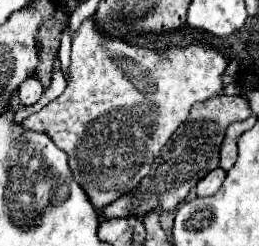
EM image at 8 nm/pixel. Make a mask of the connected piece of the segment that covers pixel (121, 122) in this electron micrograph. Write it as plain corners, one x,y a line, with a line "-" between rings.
87,17
73,37
71,65
67,75
67,89
41,111
29,115
23,121
25,129
47,133
57,147
69,155
75,181
85,189
95,209
107,207
123,193
131,193
159,155
161,147
171,139
175,129
187,119
195,103
217,97
223,87
223,77
229,59
213,45
205,41
169,45
165,49
149,49
127,43
121,37
113,37
95,27
95,17

